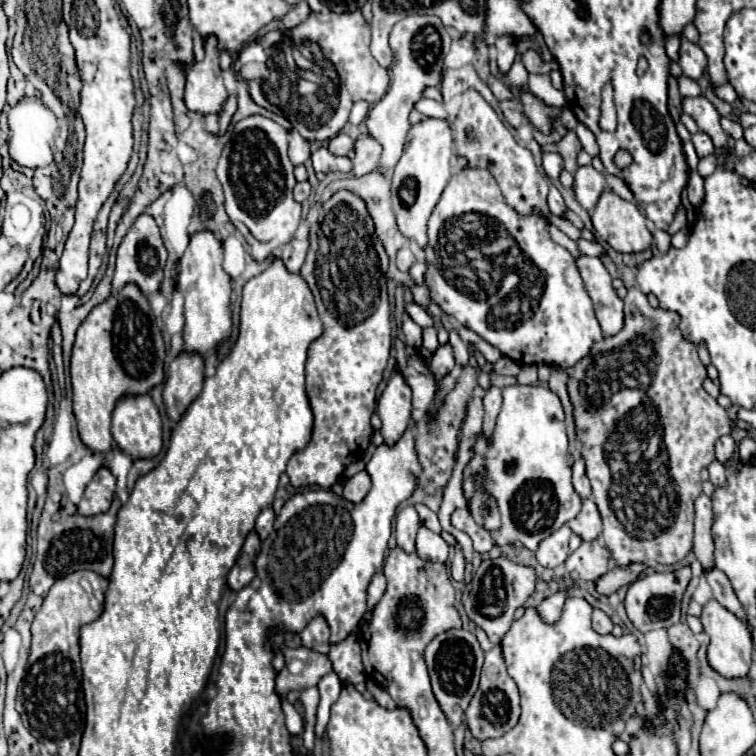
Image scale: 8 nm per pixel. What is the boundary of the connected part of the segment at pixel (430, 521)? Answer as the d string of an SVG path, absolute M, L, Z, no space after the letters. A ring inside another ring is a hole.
M417 504L416 510L423 525L427 526L427 528L435 533L440 534L442 532L442 527L439 523L437 513L430 510L424 504Z

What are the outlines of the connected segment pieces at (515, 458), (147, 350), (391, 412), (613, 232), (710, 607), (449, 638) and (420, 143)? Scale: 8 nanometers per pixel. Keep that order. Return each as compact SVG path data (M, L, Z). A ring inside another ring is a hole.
M507 386L503 388L503 408L497 418L493 440L487 444L483 438L475 444L475 456L465 468L465 496L471 498L475 492L473 478L475 474L485 468L485 486L489 494L493 494L499 502L501 510L501 530L497 534L491 532L497 546L507 546L509 542L521 542L529 550L537 550L539 542L547 538L551 532L559 530L571 518L579 514L581 496L573 490L571 484L571 464L569 464L568 436L565 428L565 414L557 398L545 386Z
M125 286L121 294L111 294L101 306L95 306L77 330L71 356L73 412L81 442L95 454L107 454L113 446L111 414L123 396L147 394L165 378L165 344L155 326L149 302L141 298L137 286Z
M397 372L385 386L379 402L377 414L383 422L381 434L387 446L395 446L405 430L411 426L411 390L403 376Z
M605 190L601 194L591 220L593 220L593 226L595 226L597 234L605 242L609 242L609 246L615 248L617 252L641 252L641 250L647 250L651 246L651 240L653 238L651 238L651 232L647 230L645 216L639 210L639 206L635 202L627 202L627 200L619 198L611 190Z
M709 600L703 606L703 614L701 614L701 622L705 632L709 634L711 642L709 642L709 650L707 650L707 660L709 664L725 678L733 678L733 676L745 676L749 672L751 666L751 634L745 628L745 624L735 618L729 610L725 610L717 600Z
M465 628L447 630L447 632L439 634L437 638L433 638L429 642L429 646L425 650L425 662L427 662L429 676L431 676L433 694L439 702L441 710L445 712L451 726L461 726L465 708L479 688L479 672L483 666L483 650L481 650L475 634Z
M425 120L417 126L411 126L405 142L401 160L393 172L391 184L391 202L397 216L397 226L401 234L421 248L427 246L427 220L441 198L443 188L451 178L451 156L453 156L453 138L451 128L443 120Z

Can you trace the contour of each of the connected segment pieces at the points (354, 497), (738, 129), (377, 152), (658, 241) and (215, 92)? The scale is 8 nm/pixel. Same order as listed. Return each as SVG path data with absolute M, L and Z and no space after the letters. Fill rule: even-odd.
M359 472L359 474L355 474L353 478L349 478L345 482L345 486L343 486L343 498L349 500L349 502L361 502L365 498L365 494L369 492L369 486L371 486L369 474Z
M721 118L721 126L723 126L723 130L725 130L727 134L731 134L735 140L743 138L743 126L741 126L739 122L733 122L733 120L729 120L729 118Z
M369 134L357 138L355 142L355 158L353 158L353 176L361 178L377 168L381 156L381 146Z
M655 230L653 238L655 238L655 246L659 252L665 252L671 248L671 234L667 230Z
M207 38L205 56L201 62L187 66L187 86L185 86L185 104L197 114L219 114L225 100L229 98L223 76L219 68L217 40Z

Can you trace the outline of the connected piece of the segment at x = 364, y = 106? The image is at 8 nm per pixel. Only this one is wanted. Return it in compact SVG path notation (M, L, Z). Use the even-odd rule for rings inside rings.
M360 101L357 105L354 105L351 109L349 122L355 125L360 124L368 114L369 104L364 101Z

